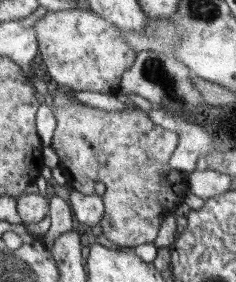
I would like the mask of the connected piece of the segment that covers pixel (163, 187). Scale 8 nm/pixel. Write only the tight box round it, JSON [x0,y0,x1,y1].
[50,103,188,249]

